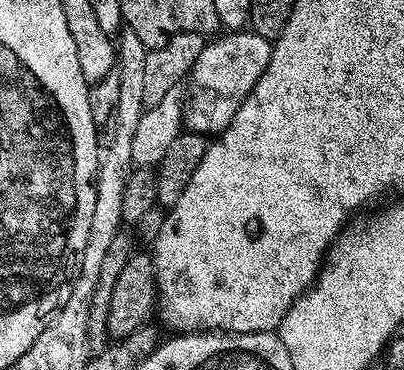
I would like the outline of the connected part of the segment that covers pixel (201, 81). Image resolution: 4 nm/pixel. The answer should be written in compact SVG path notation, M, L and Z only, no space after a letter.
M250 30L231 31L222 35L214 38L219 40L211 39L207 43L188 77L190 92L188 88L184 124L191 132L217 134L225 130L232 118L236 118L236 110L240 110L244 98L248 98L252 86L256 86L260 74L264 74L270 61L272 44L263 36L256 36Z

